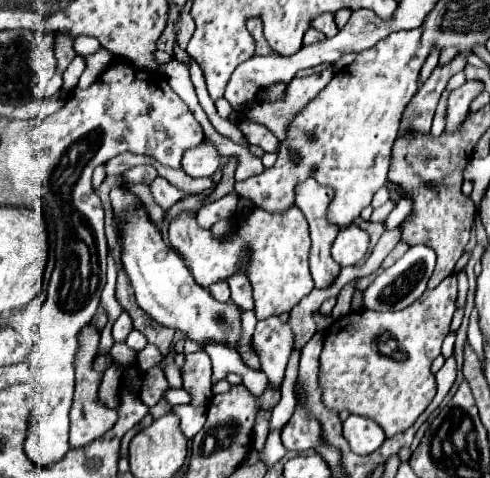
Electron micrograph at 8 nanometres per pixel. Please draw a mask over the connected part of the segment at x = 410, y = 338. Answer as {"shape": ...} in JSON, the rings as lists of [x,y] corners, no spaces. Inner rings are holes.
{"shape":[[[452,274],[434,290],[426,290],[416,302],[412,302],[404,310],[398,312],[362,310],[350,312],[334,320],[326,330],[324,348],[320,356],[320,384],[324,388],[324,404],[336,412],[350,410],[350,414],[374,420],[384,428],[388,438],[414,424],[436,392],[436,382],[434,374],[430,372],[430,366],[434,358],[440,354],[446,332],[450,330],[452,314],[456,310],[456,294],[458,294],[456,276]],[[378,346],[398,346],[398,356],[384,356],[378,352]]]}

